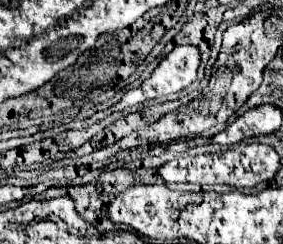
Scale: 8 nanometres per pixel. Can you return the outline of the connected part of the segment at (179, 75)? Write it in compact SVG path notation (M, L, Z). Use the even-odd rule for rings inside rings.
M177 45L151 73L147 81L143 81L137 89L126 92L123 98L114 106L95 113L87 120L93 124L104 117L128 107L142 104L145 100L161 95L177 93L189 87L197 79L197 67L201 63L201 53L193 45Z

